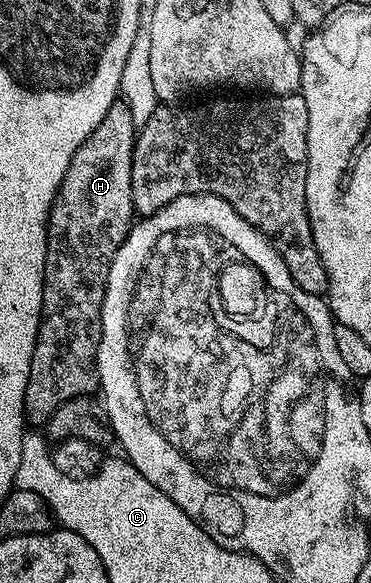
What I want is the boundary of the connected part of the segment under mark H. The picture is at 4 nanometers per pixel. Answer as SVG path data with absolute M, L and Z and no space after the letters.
M116 101L112 109L108 109L104 121L100 121L100 125L96 125L84 145L76 149L68 165L68 173L64 173L64 181L50 206L50 220L46 223L42 320L32 353L28 389L24 393L26 418L31 424L45 425L50 422L52 413L56 413L56 409L64 405L64 401L90 397L99 390L98 338L102 328L106 278L116 249L126 240L126 234L136 219L136 196L132 193L132 153L135 138L136 125L132 121L129 107L125 102Z

